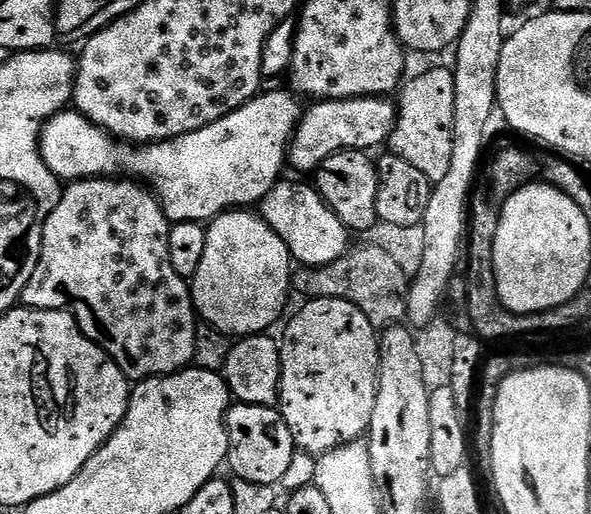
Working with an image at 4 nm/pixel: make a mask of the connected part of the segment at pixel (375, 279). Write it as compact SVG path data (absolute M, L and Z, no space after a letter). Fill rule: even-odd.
M374 244L357 246L333 260L333 264L296 269L293 274L293 289L303 293L307 300L345 300L353 304L353 308L361 308L361 312L365 312L365 316L369 316L369 320L377 328L402 323L407 317L409 276L401 272L401 268L397 268L389 252L385 252L381 247Z

